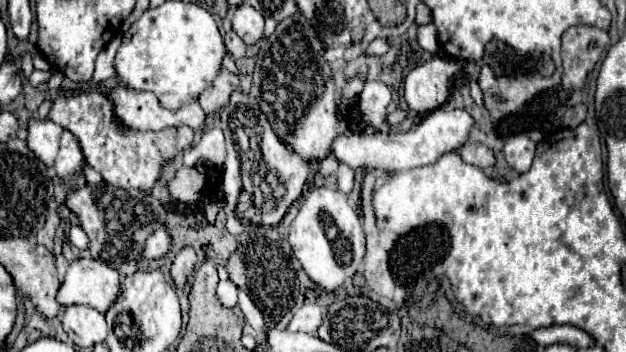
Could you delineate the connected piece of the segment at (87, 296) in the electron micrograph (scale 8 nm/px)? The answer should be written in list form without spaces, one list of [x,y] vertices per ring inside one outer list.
[[[92,257],[76,259],[66,271],[66,279],[58,291],[58,303],[64,307],[88,305],[100,313],[106,313],[120,297],[120,285],[120,273],[106,263]]]

